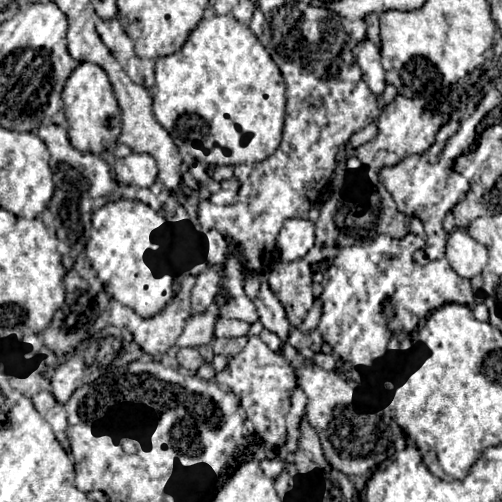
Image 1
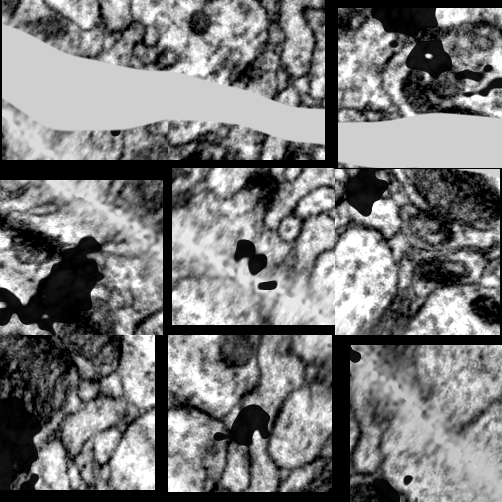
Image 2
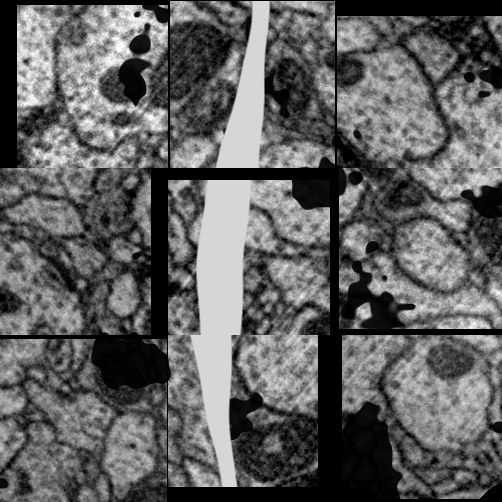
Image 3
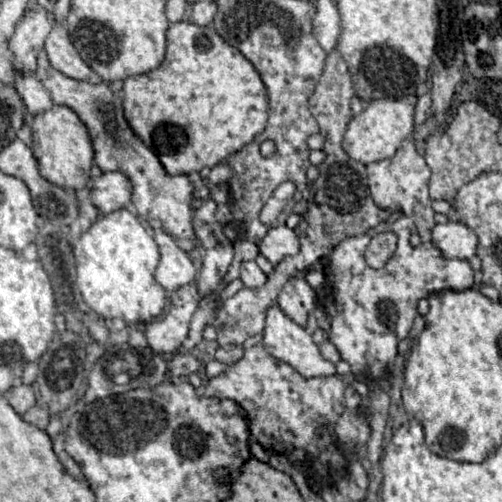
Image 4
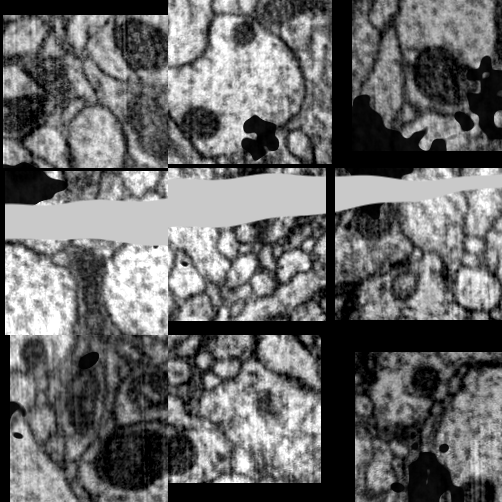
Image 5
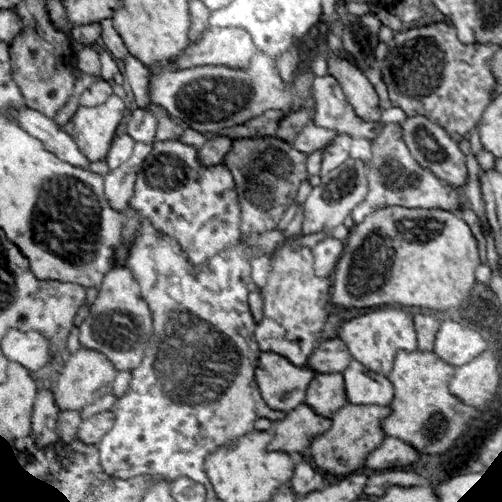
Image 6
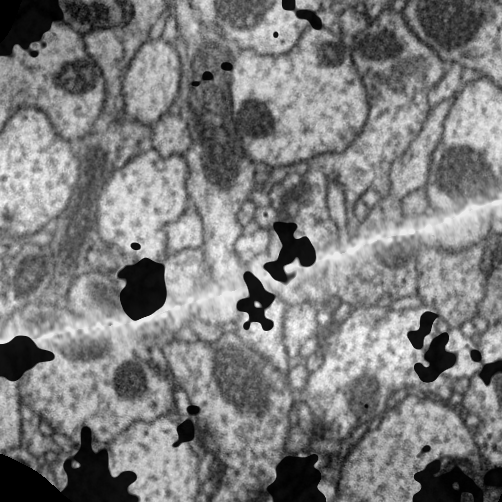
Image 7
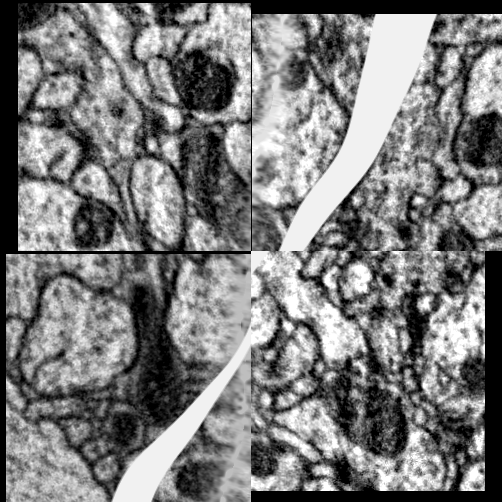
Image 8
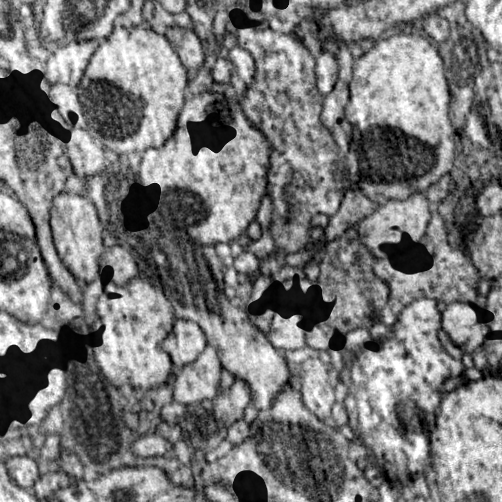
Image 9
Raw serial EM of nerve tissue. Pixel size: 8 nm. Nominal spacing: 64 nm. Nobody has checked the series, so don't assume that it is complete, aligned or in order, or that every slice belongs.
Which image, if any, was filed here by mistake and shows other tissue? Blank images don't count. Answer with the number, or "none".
6

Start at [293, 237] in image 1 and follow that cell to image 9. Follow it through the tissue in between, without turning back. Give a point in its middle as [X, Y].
[288, 330]

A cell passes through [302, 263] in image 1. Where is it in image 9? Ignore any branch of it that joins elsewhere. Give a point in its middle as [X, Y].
[319, 397]

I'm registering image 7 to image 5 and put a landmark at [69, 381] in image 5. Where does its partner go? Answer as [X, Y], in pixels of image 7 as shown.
[29, 252]

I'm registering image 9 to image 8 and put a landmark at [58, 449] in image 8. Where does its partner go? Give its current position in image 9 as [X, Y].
[13, 491]

